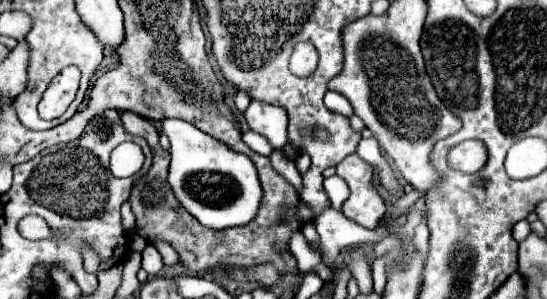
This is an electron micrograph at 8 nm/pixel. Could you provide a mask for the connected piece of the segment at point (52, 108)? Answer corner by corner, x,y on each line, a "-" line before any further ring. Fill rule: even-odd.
68,66
50,83
38,104
39,116
44,120
58,118
74,101
81,73
76,66

